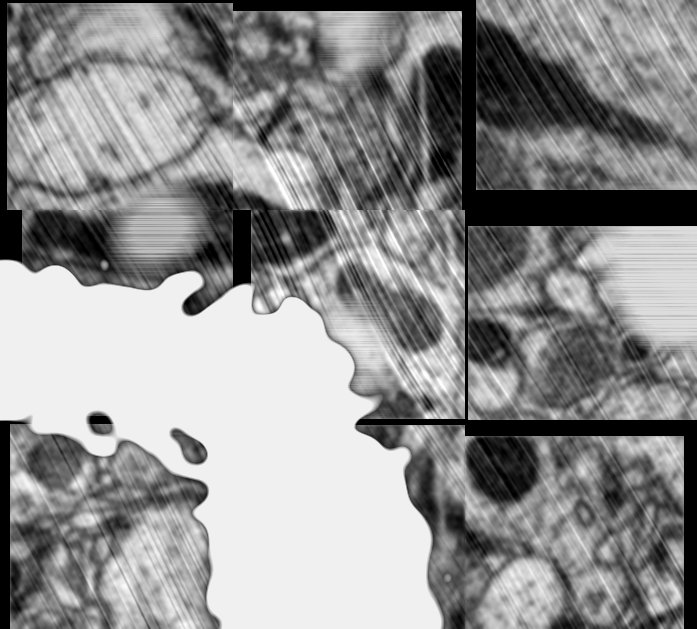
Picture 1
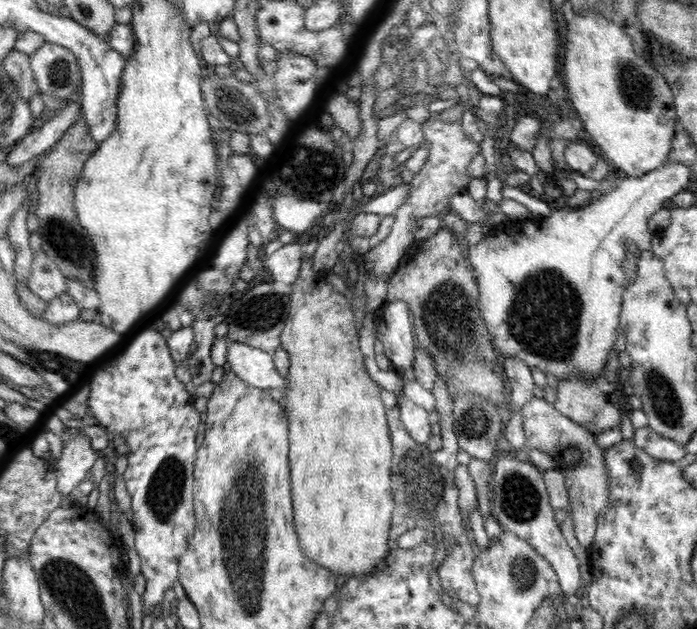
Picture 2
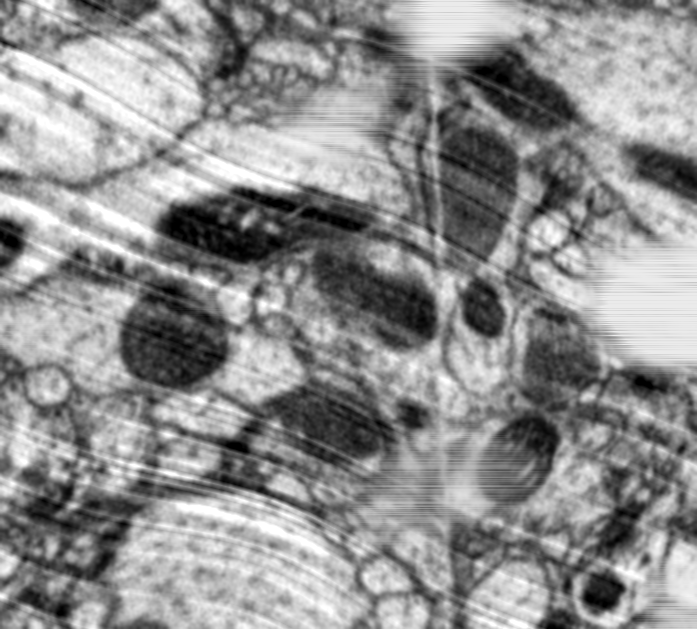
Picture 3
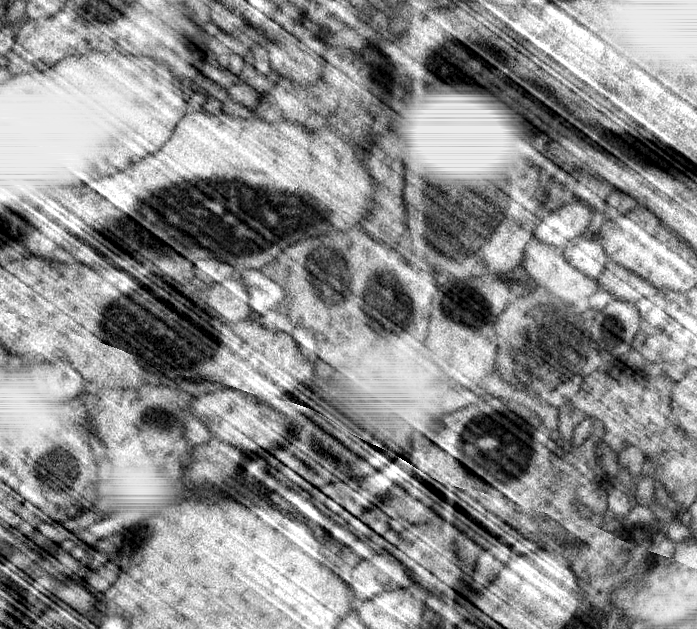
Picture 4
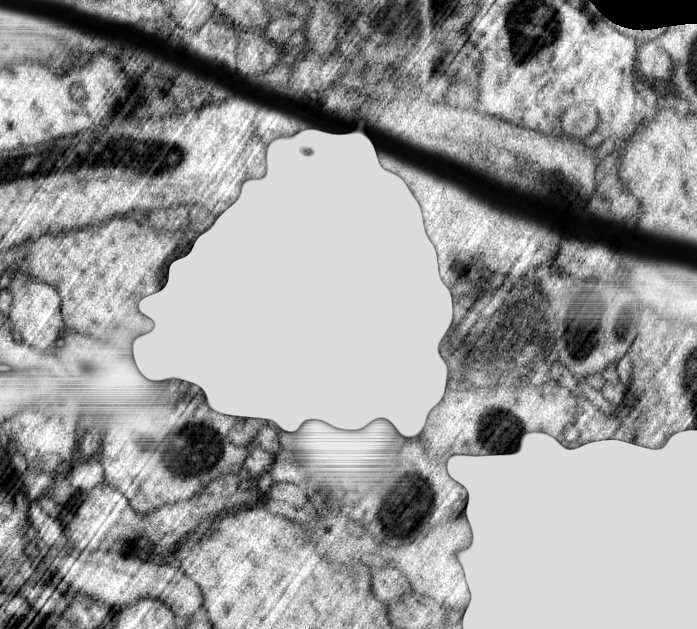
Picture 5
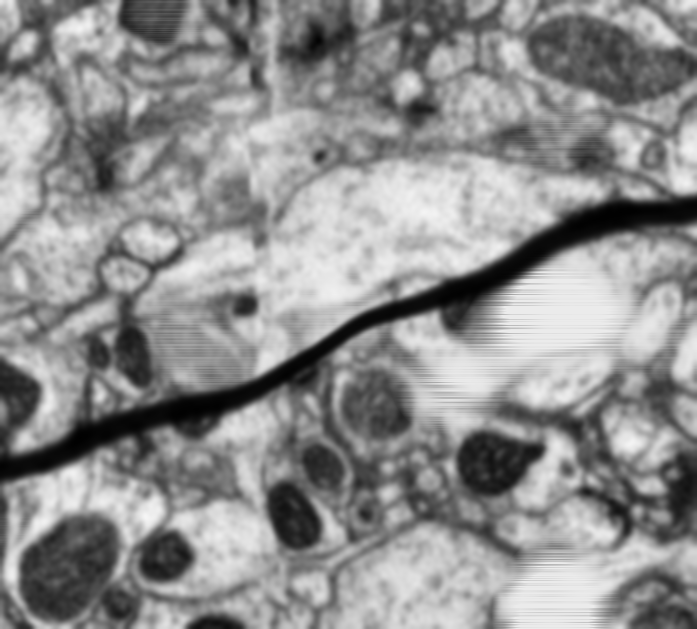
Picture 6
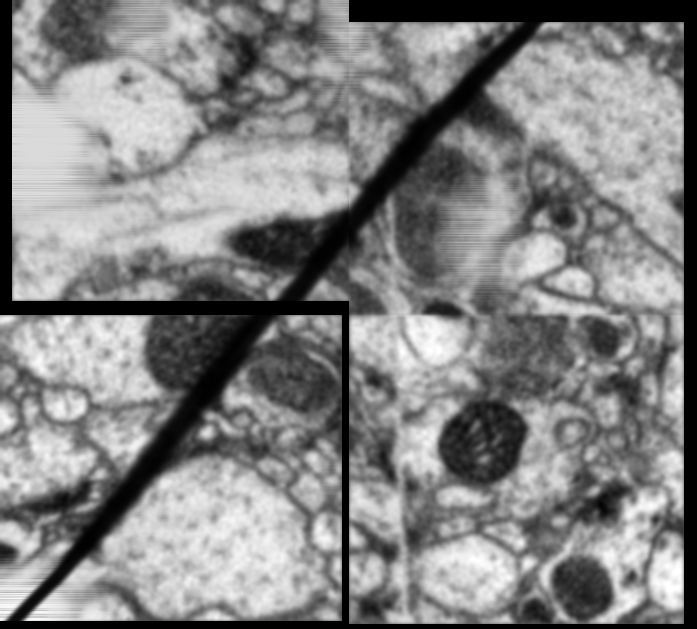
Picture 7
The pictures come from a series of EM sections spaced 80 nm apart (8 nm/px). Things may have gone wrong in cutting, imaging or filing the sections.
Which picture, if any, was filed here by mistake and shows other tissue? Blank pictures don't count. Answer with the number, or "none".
2

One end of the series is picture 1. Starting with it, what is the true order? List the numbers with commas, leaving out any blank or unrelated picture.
1, 4, 3, 7, 6, 5

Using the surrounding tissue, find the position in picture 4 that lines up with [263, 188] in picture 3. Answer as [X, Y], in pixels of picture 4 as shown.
[254, 183]

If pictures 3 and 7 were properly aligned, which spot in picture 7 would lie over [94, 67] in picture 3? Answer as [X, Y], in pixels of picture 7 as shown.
[88, 89]

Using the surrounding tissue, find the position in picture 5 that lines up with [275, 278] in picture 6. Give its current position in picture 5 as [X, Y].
[440, 211]

